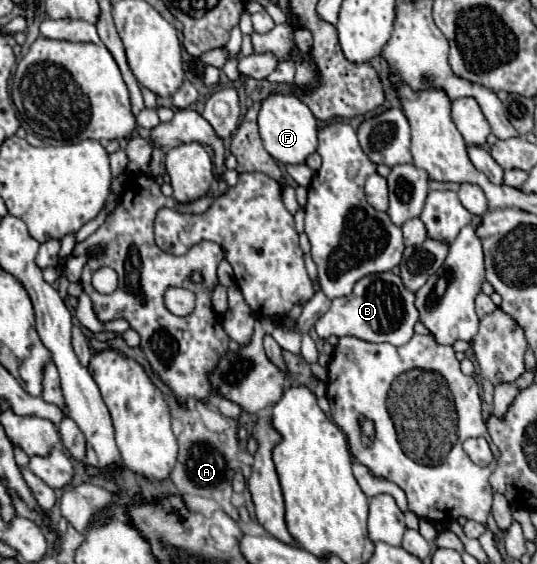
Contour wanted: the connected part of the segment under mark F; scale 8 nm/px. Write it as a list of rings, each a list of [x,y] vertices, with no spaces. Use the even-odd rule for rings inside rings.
[[[272,93],[262,101],[262,109],[258,113],[260,137],[264,141],[264,149],[282,165],[306,165],[308,155],[316,153],[318,147],[318,121],[312,111],[292,93]]]

